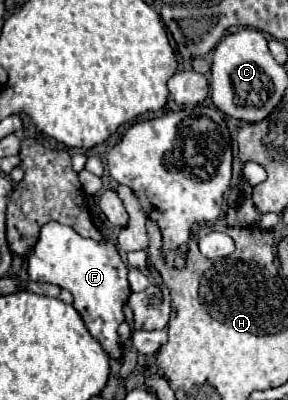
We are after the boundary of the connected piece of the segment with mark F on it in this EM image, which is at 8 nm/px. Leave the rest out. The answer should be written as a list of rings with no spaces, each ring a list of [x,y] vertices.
[[[53,221],[43,225],[41,237],[27,261],[29,279],[67,289],[75,297],[75,309],[83,317],[89,333],[103,345],[111,359],[121,361],[123,347],[117,335],[117,327],[125,321],[123,305],[127,303],[131,289],[127,283],[127,265],[121,261],[117,247],[113,243],[97,243],[93,239],[85,239],[71,227]]]

